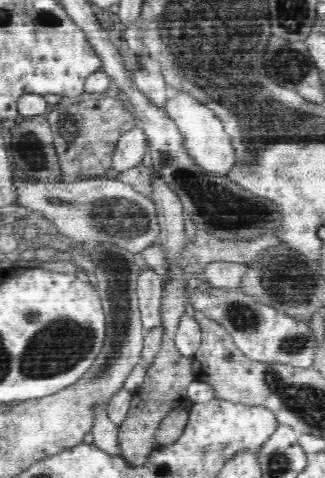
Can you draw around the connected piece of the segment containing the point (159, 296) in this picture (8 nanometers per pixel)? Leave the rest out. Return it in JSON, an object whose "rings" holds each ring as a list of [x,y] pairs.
{"rings":[[[150,268],[143,270],[136,291],[144,328],[161,325],[167,292],[159,274]]]}

